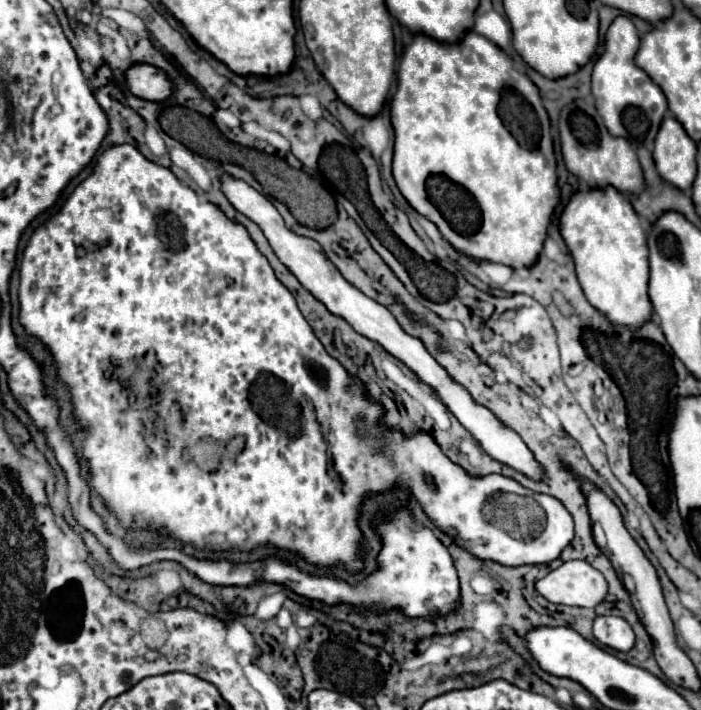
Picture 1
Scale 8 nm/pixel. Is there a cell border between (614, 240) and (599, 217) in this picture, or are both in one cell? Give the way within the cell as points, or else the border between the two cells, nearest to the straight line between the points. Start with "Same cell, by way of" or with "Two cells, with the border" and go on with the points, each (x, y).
Same cell, by way of (611, 226)

